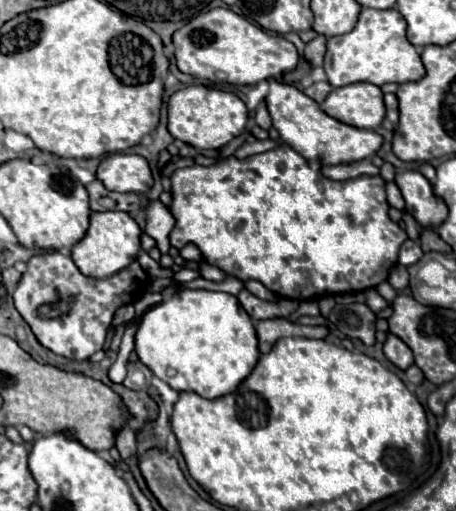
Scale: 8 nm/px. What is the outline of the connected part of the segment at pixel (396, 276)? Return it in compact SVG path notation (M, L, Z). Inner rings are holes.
M397 264L393 270L391 270L391 276L389 276L389 284L395 288L395 290L403 290L407 284L409 284L409 272L403 264Z

